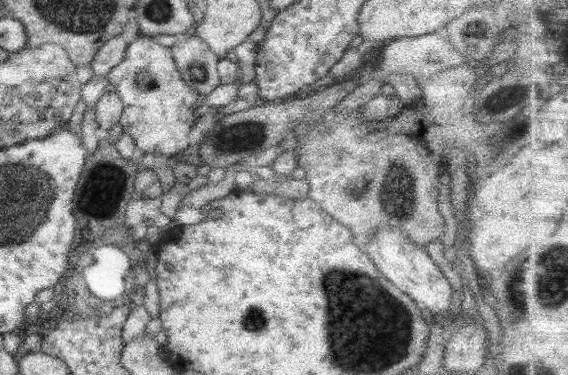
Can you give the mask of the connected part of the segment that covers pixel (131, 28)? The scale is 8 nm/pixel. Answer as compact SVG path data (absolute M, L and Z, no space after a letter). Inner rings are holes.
M131 18L121 34L109 39L97 50L95 57L89 64L92 74L101 77L108 76L109 71L125 58L129 44L141 35L141 30L139 30L135 19Z

